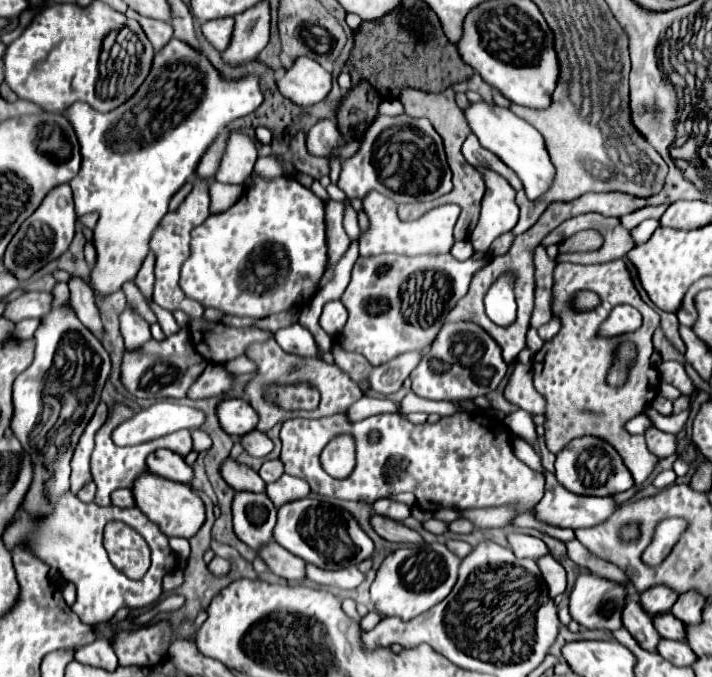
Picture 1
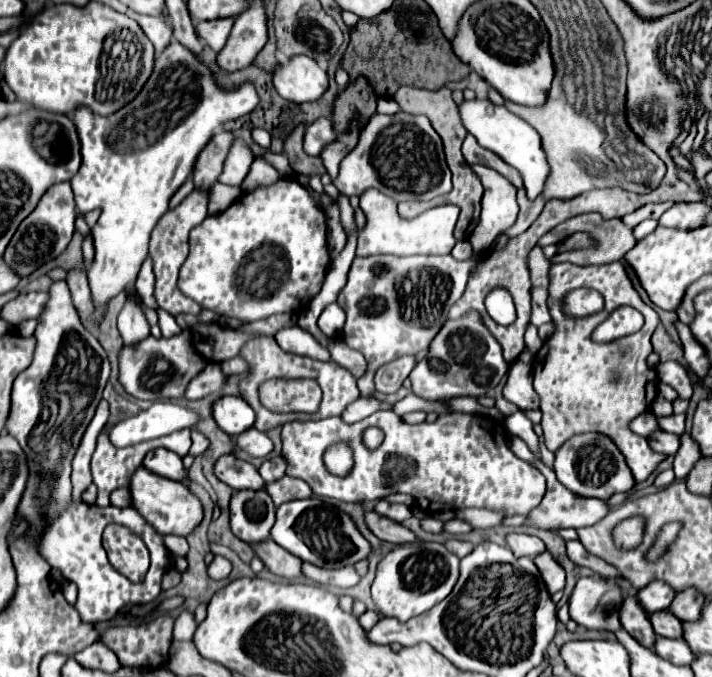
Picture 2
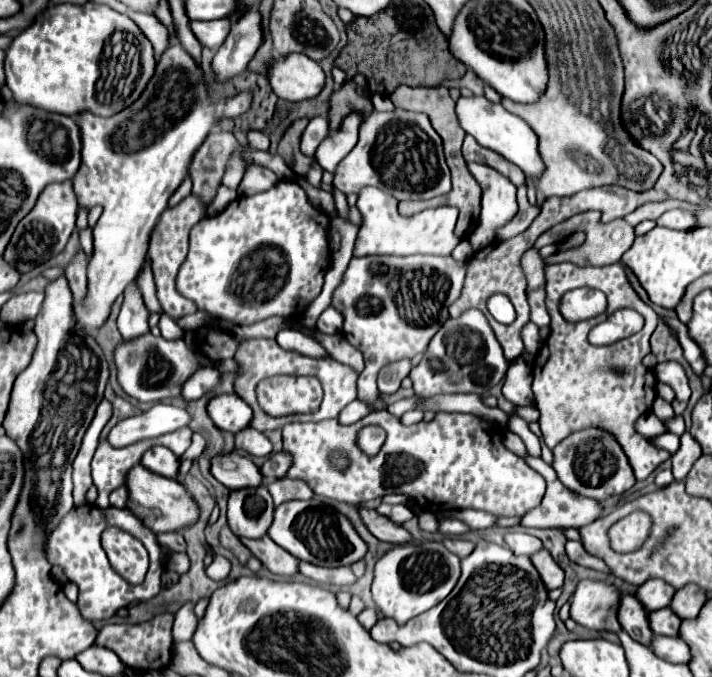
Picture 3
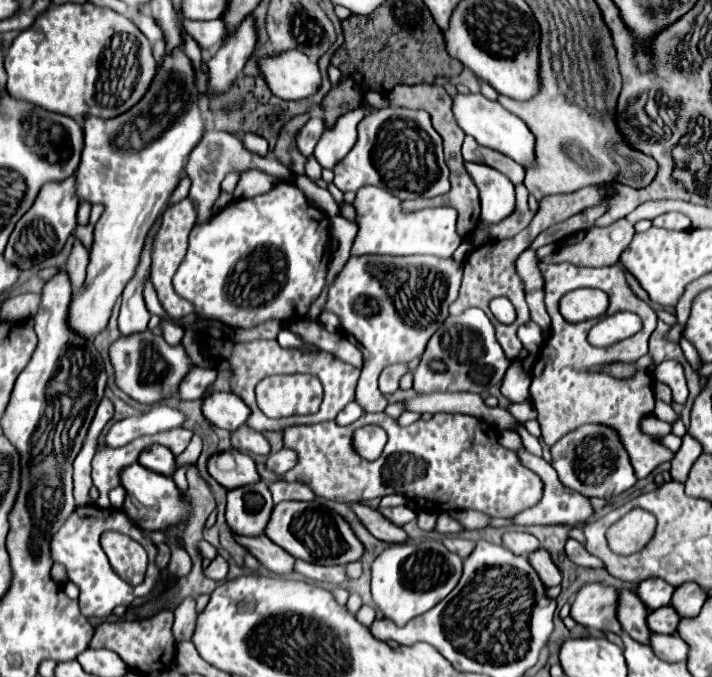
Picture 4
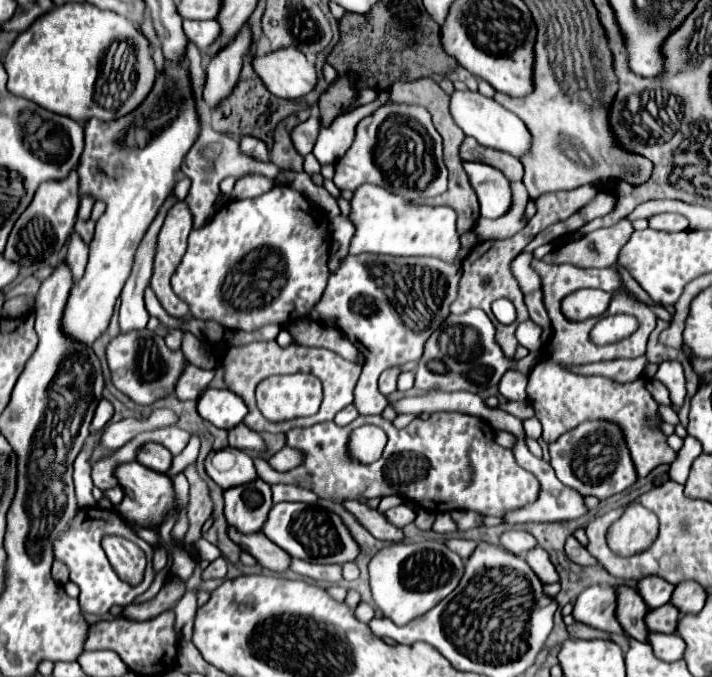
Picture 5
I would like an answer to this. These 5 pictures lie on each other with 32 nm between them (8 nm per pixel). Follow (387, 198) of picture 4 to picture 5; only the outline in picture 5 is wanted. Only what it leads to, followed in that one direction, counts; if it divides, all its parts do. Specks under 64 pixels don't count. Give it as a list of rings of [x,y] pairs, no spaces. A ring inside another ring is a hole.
[[[362,184],[350,202],[352,214],[350,220],[356,226],[356,234],[350,244],[350,254],[390,254],[390,256],[434,256],[446,262],[456,262],[456,254],[460,248],[460,236],[456,232],[456,212],[448,206],[408,206],[402,196],[396,196],[380,186]]]

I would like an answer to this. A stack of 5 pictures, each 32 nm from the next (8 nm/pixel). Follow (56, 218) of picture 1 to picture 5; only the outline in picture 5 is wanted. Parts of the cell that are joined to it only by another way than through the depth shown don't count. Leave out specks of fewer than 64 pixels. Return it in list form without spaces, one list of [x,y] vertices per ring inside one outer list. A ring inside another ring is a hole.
[[[72,170],[70,176],[66,176],[64,180],[44,182],[38,188],[32,204],[24,210],[24,214],[14,224],[14,230],[12,230],[6,250],[4,250],[4,258],[10,262],[16,262],[18,266],[32,266],[36,262],[42,262],[46,252],[48,254],[58,252],[66,244],[70,232],[74,230],[78,202],[80,202],[80,196],[78,196],[76,170]]]

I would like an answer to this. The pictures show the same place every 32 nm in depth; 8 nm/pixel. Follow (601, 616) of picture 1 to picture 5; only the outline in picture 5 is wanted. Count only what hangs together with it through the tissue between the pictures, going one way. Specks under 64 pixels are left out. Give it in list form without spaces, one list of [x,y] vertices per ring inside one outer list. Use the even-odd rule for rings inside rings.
[[[588,586],[578,594],[572,616],[576,622],[582,622],[590,628],[624,634],[616,620],[616,588],[612,586]]]

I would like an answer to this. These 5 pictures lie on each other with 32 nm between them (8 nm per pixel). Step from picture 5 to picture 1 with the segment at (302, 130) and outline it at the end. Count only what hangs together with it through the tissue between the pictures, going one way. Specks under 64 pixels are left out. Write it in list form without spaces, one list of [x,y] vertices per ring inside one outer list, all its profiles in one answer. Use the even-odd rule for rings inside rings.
[[[320,120],[316,126],[310,128],[306,136],[306,146],[308,152],[314,156],[336,156],[340,160],[348,160],[352,152],[360,148],[358,140],[346,140],[338,132],[338,122],[336,120]]]

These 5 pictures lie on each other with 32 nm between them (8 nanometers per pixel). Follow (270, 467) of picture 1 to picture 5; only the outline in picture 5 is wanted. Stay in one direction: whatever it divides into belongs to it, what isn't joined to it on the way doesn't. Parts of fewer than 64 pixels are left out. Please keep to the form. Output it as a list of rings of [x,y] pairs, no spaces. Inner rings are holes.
[[[284,446],[280,452],[276,452],[274,456],[268,458],[268,464],[276,472],[288,472],[288,470],[296,468],[300,462],[302,462],[302,454],[296,448],[288,448],[288,446]]]

